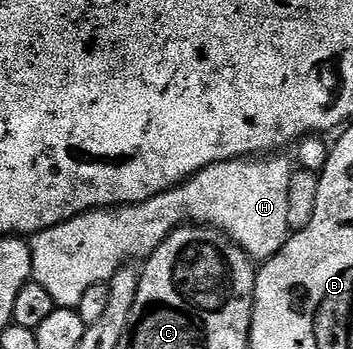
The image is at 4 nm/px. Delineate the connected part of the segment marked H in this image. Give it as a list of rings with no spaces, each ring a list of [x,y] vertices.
[[[251,156],[212,164],[199,174],[193,174],[181,186],[165,190],[146,202],[87,210],[84,214],[77,214],[72,220],[41,230],[29,239],[33,281],[48,291],[55,307],[73,310],[80,304],[84,292],[92,288],[92,284],[109,283],[110,277],[129,263],[126,262],[129,258],[149,258],[156,252],[156,248],[160,248],[160,244],[164,244],[166,237],[183,223],[213,226],[215,230],[221,230],[226,237],[231,238],[255,263],[265,262],[267,258],[276,256],[280,248],[284,248],[292,231],[303,230],[312,220],[312,212],[316,212],[318,174],[298,168],[290,178],[289,160],[278,157],[282,156]]]

